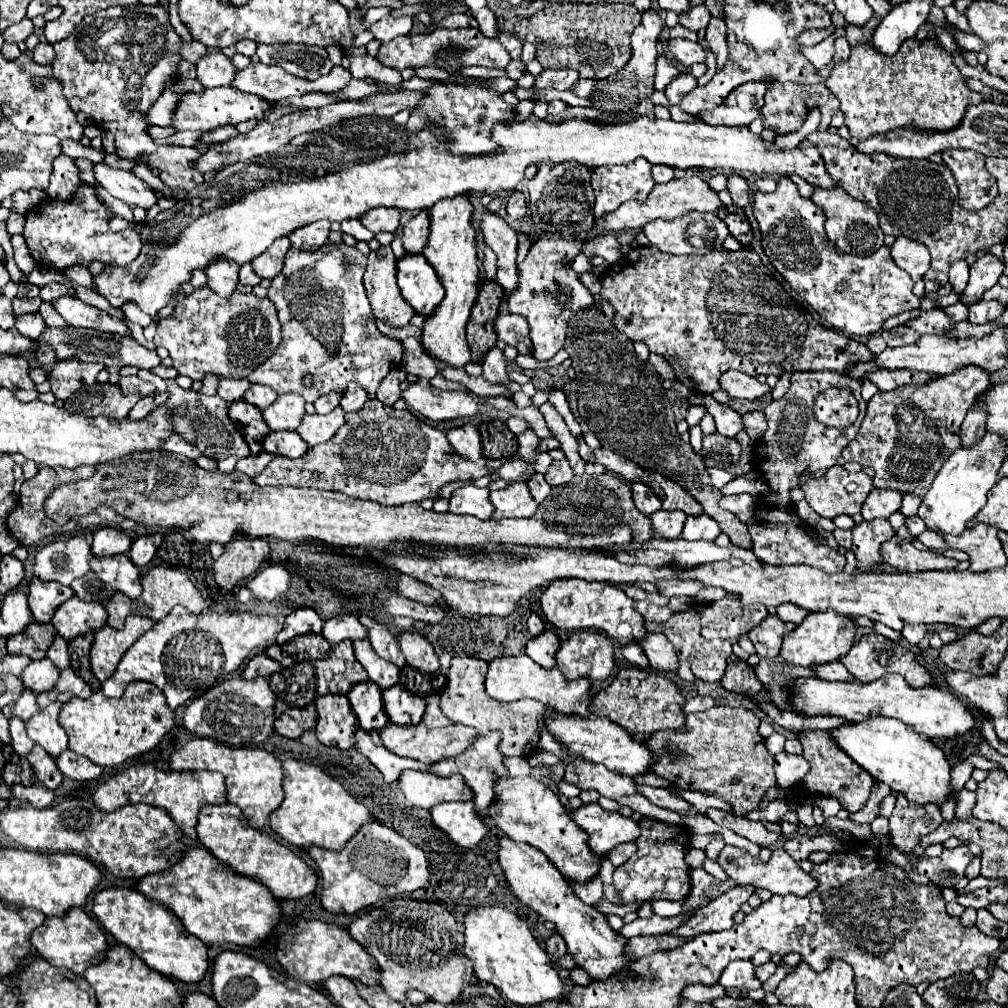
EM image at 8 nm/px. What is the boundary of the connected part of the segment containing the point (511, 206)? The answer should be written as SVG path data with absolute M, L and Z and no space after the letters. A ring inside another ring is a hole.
M515 190L509 200L507 200L507 214L513 218L513 220L521 220L525 214L527 214L527 200L523 196L523 192Z

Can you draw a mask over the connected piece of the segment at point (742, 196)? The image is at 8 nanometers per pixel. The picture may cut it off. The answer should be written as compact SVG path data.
M731 174L729 182L727 182L727 190L733 198L733 204L739 208L745 208L749 202L749 182L747 178L739 176L739 174Z

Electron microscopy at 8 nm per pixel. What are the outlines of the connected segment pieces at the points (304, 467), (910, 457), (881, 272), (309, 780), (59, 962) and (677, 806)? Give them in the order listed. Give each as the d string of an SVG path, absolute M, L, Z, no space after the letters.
M367 400L361 410L345 414L345 424L329 442L309 448L301 458L275 456L267 464L267 468L259 476L255 476L255 482L263 486L309 486L319 490L335 490L353 498L379 502L383 506L399 506L407 502L421 502L425 498L435 500L439 496L441 486L449 482L475 480L493 472L495 470L487 468L487 458L471 462L459 456L451 448L445 432L425 424L409 410L395 410L393 406L389 406L389 412L387 412L387 406L383 402Z
M979 366L957 368L925 384L907 384L891 392L879 390L867 404L861 430L843 450L845 462L859 462L875 470L875 488L895 488L925 496L943 460L961 446L959 426L977 394L989 386L989 372Z
M779 178L779 186L771 194L757 192L753 212L761 228L763 250L771 260L771 264L775 266L775 270L835 330L845 330L847 336L871 336L871 332L881 330L881 324L889 316L897 316L907 310L917 310L921 306L921 298L913 294L911 276L907 276L907 272L895 264L889 246L883 246L873 256L863 256L863 258L839 252L823 232L823 222L825 222L823 210L815 206L811 200L799 196L797 186L789 178Z
M289 758L283 762L283 790L285 800L283 804L271 812L269 826L271 830L281 836L285 842L307 848L311 844L327 848L327 850L339 850L355 832L371 820L369 810L363 804L357 804L357 800L329 774L325 774L319 766L303 760Z
M71 908L65 916L45 918L45 922L33 930L31 944L41 958L59 968L69 968L75 974L83 974L87 966L99 964L107 950L107 936L99 922L89 918L81 908Z
M639 786L639 794L647 796L649 802L661 806L661 808L667 808L671 812L677 812L677 814L689 814L693 810L693 806L689 802L685 802L683 798L671 794L667 788L649 788L649 786Z

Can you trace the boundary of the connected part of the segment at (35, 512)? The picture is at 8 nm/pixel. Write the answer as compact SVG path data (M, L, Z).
M81 466L81 468L39 468L37 478L23 482L21 492L19 492L19 502L15 506L15 510L7 516L7 528L11 532L13 538L19 540L19 544L23 546L33 546L39 540L51 536L51 534L59 534L59 524L55 524L47 514L45 514L45 500L49 498L49 494L59 486L59 484L69 484L69 482L77 482L77 480L85 480L89 476L95 474L95 466Z

